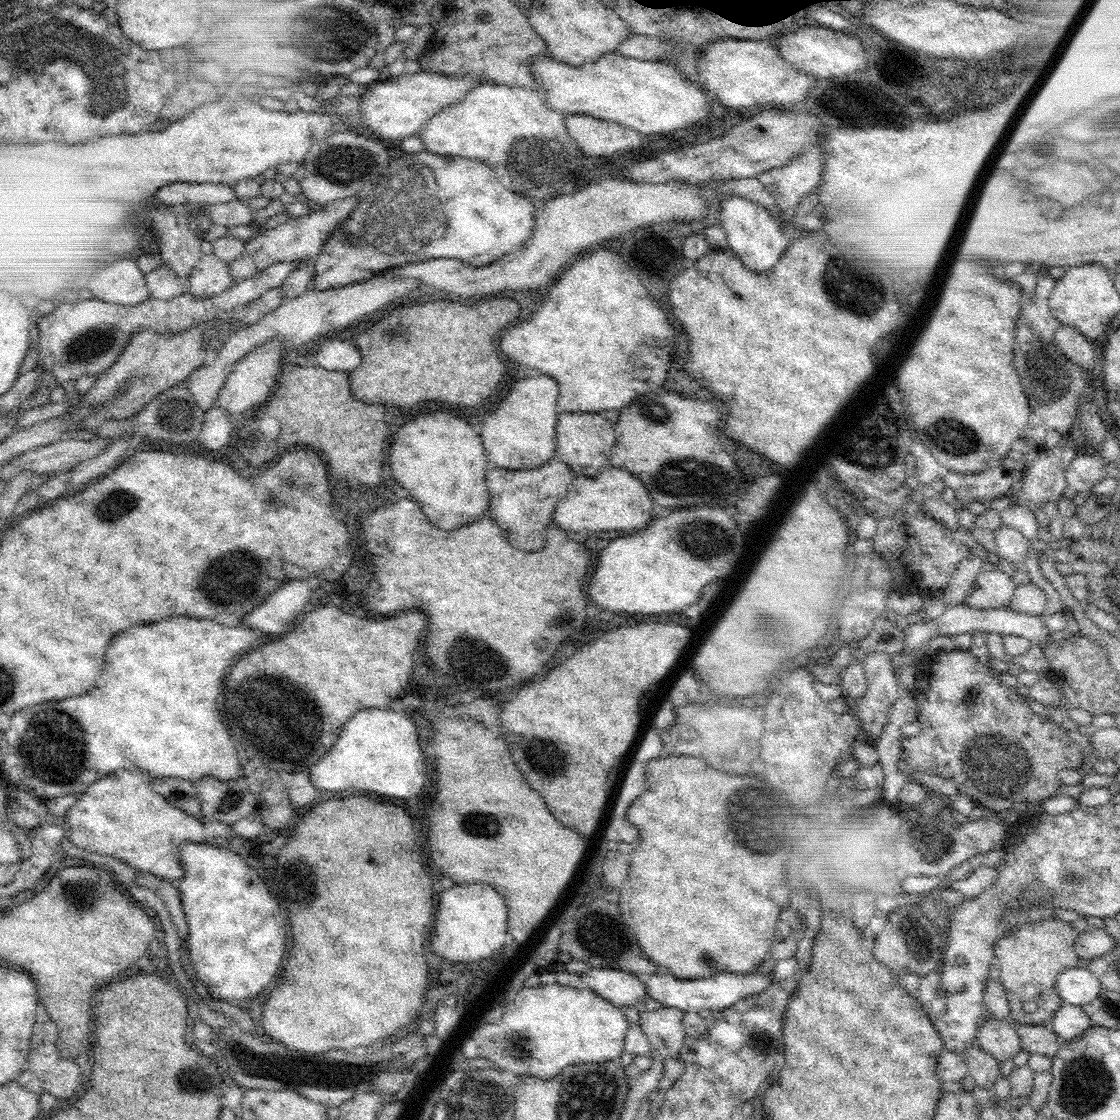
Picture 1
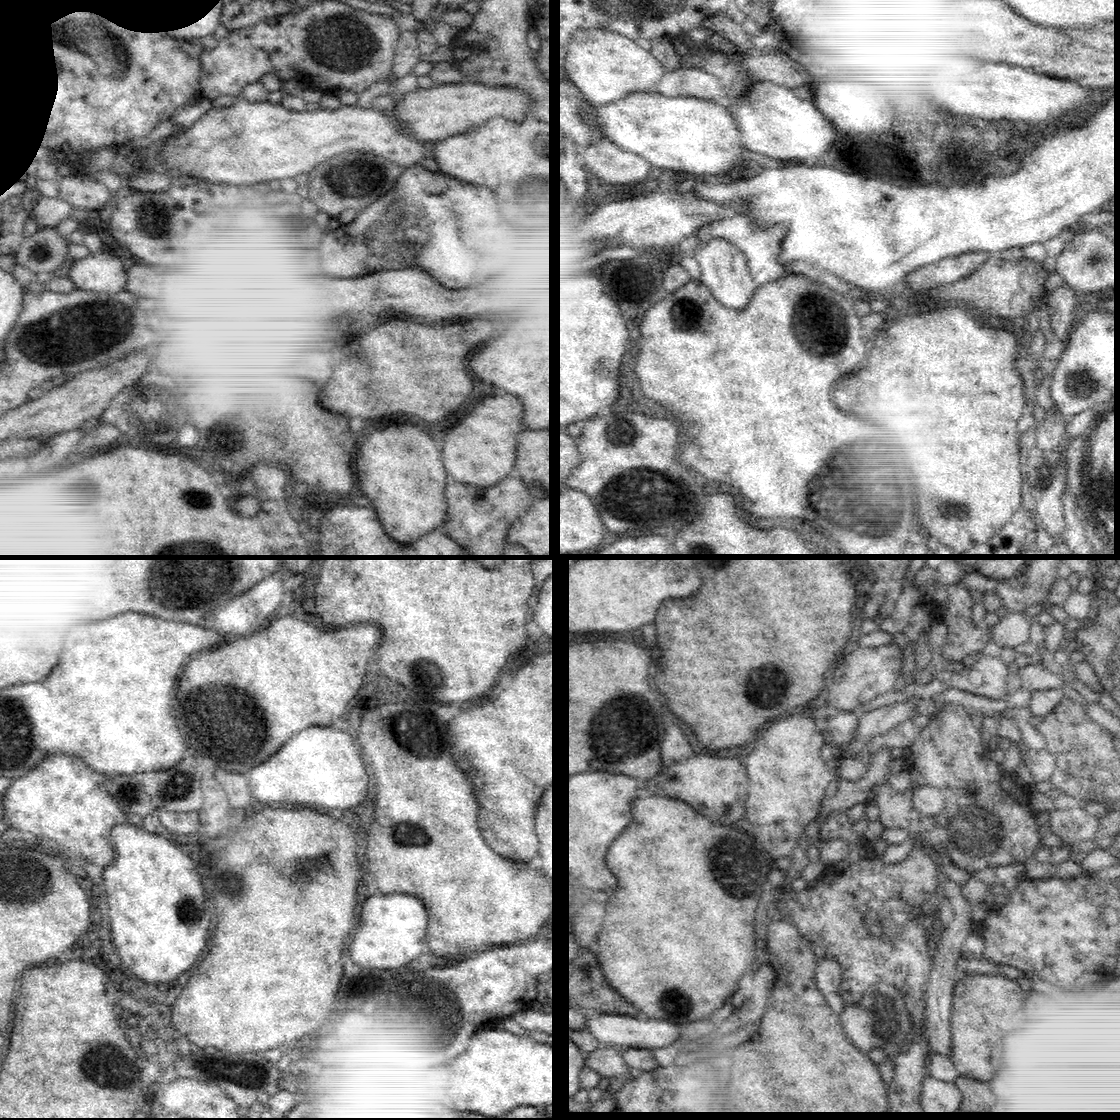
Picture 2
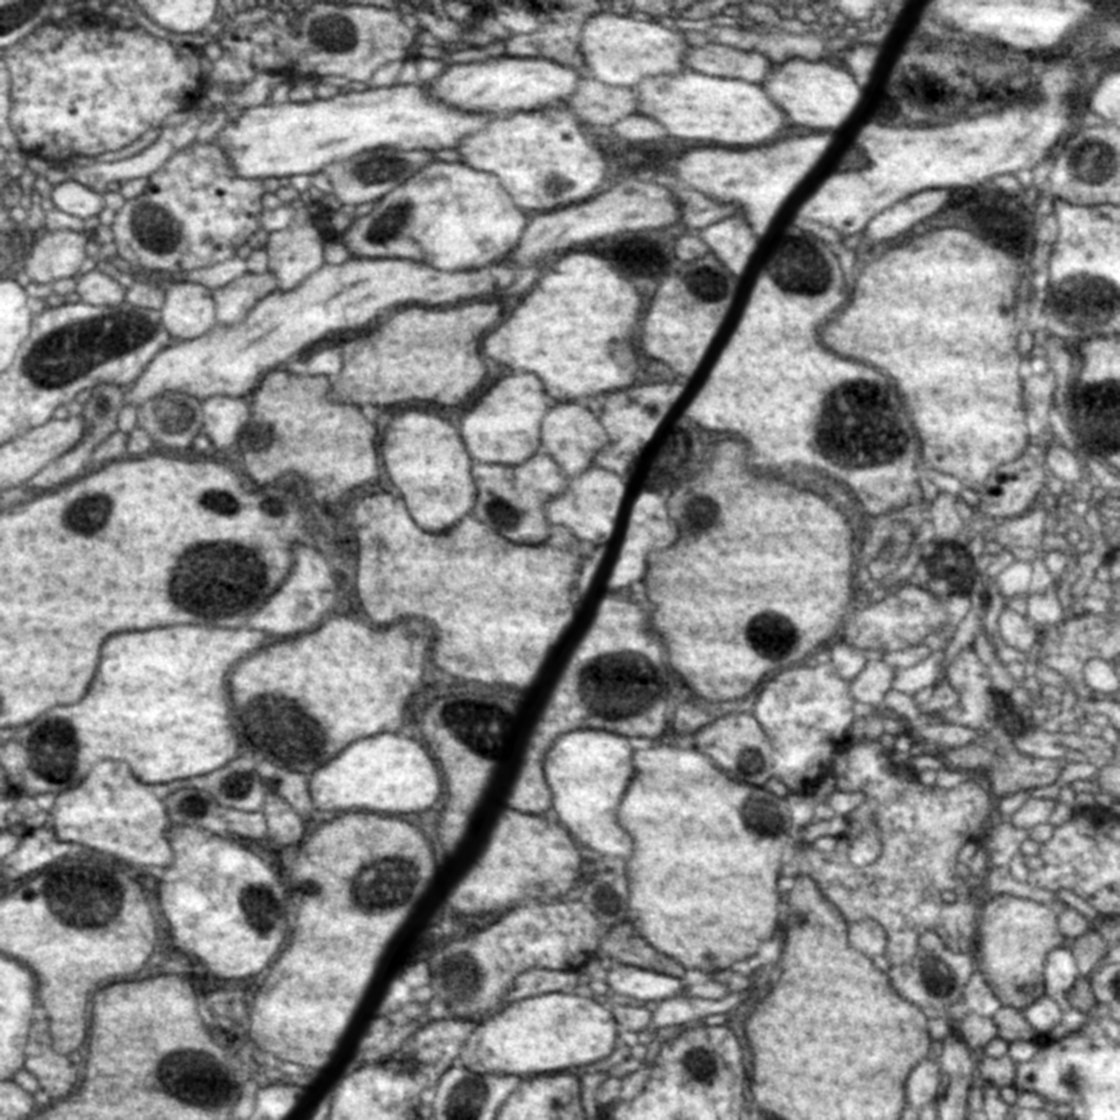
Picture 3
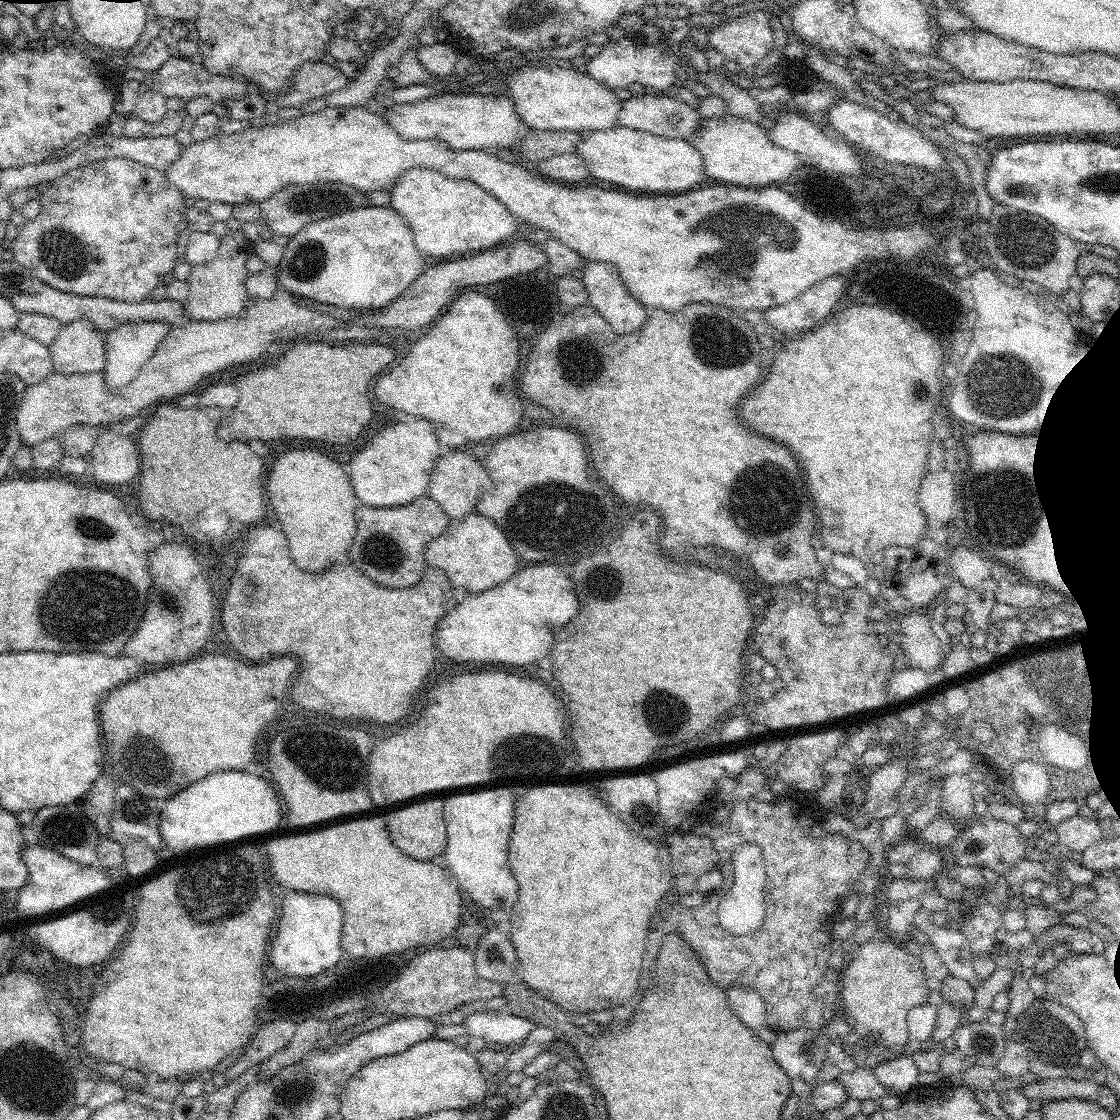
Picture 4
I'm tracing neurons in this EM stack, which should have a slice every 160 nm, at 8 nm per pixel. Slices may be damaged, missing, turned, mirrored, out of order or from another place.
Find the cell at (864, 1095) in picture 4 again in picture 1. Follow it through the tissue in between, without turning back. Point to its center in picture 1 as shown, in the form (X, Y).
(1041, 1039)

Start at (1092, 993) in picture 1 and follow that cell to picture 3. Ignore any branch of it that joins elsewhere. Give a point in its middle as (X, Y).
(1060, 966)

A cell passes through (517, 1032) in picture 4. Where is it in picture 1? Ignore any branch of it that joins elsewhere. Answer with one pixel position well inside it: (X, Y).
(713, 994)

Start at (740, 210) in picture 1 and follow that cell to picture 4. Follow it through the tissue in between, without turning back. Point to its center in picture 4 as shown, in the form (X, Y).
(605, 293)

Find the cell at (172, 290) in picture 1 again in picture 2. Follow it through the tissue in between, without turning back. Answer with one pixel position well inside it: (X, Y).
(145, 281)

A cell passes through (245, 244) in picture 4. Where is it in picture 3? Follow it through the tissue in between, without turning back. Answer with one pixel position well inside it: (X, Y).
(294, 254)

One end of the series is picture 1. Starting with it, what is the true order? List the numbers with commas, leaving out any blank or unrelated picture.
1, 2, 3, 4

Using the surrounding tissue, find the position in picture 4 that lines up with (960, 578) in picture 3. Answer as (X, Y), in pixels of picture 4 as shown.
(858, 664)

